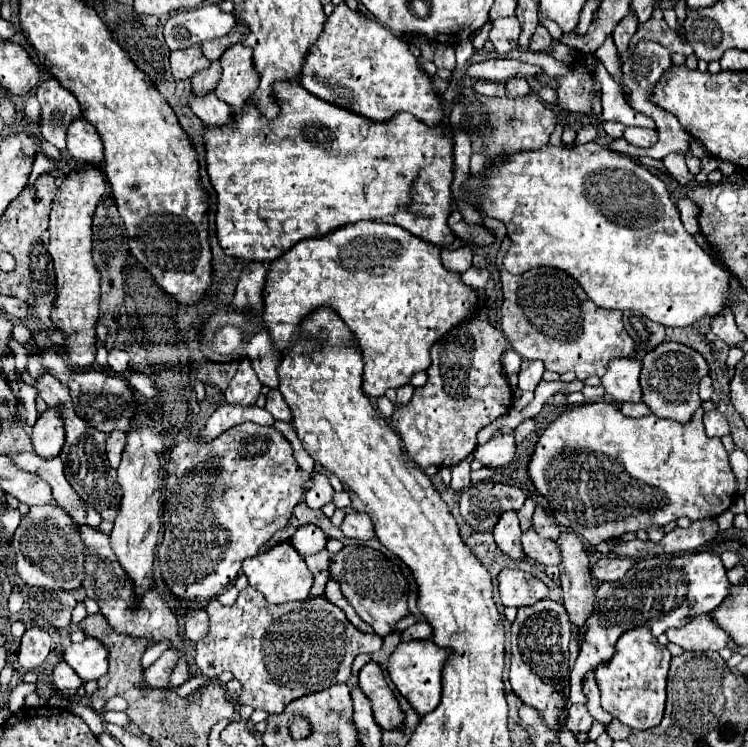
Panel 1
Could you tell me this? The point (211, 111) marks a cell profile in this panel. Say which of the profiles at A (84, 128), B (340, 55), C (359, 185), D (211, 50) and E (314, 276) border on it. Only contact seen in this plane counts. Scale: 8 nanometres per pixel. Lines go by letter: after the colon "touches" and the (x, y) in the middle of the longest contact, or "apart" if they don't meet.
A: apart
B: apart
C: touches (224, 126)
D: apart
E: apart

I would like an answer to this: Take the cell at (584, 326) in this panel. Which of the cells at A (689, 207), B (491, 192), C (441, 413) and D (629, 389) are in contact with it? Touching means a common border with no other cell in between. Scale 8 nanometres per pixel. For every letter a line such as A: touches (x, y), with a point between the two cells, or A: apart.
A: apart
B: touches (560, 270)
C: touches (505, 337)
D: touches (616, 357)

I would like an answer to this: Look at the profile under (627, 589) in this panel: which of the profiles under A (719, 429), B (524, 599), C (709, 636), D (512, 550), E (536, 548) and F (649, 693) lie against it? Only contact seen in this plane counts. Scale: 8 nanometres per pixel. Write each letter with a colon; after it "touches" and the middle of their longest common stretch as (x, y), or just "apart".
A: apart
B: apart
C: touches (686, 622)
D: apart
E: apart
F: touches (622, 634)

